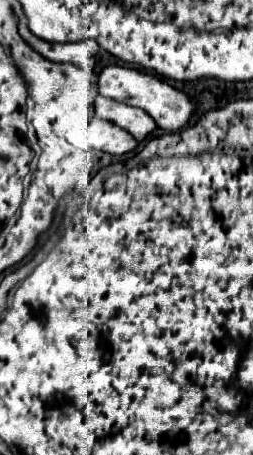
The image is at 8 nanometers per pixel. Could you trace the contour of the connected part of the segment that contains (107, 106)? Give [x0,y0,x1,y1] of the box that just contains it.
[95,96,157,142]

